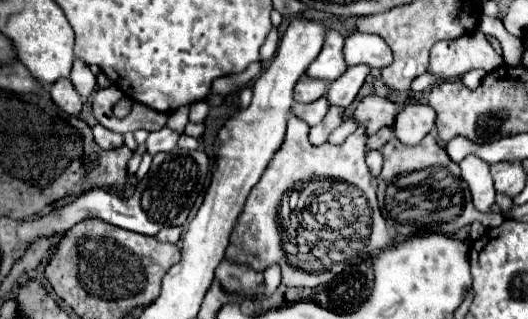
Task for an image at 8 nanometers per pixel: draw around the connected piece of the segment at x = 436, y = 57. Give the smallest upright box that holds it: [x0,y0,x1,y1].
[429,29,503,79]

